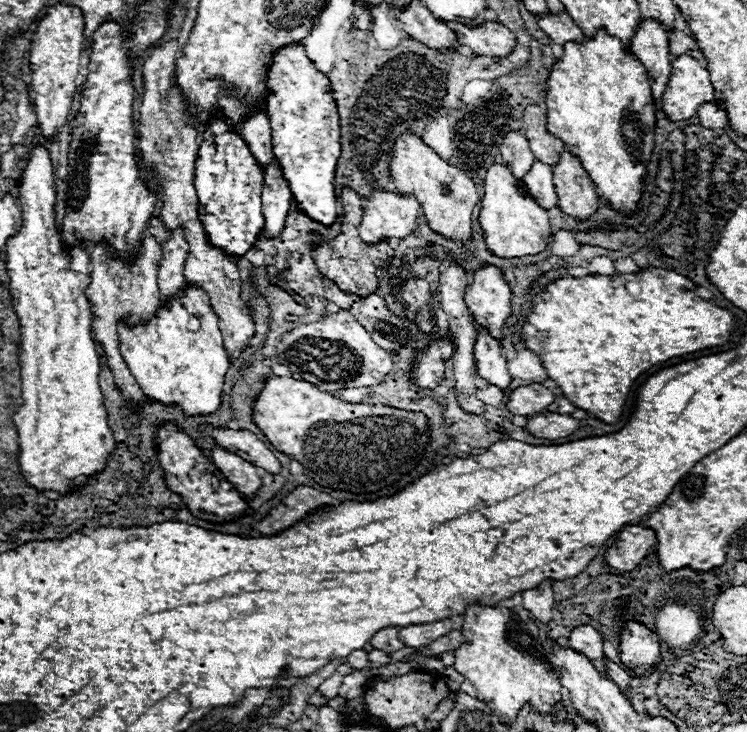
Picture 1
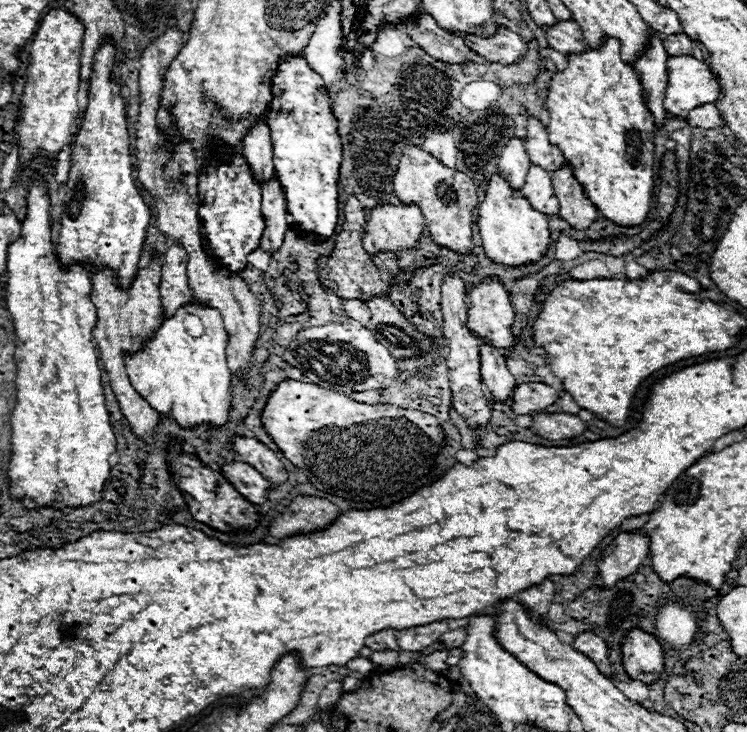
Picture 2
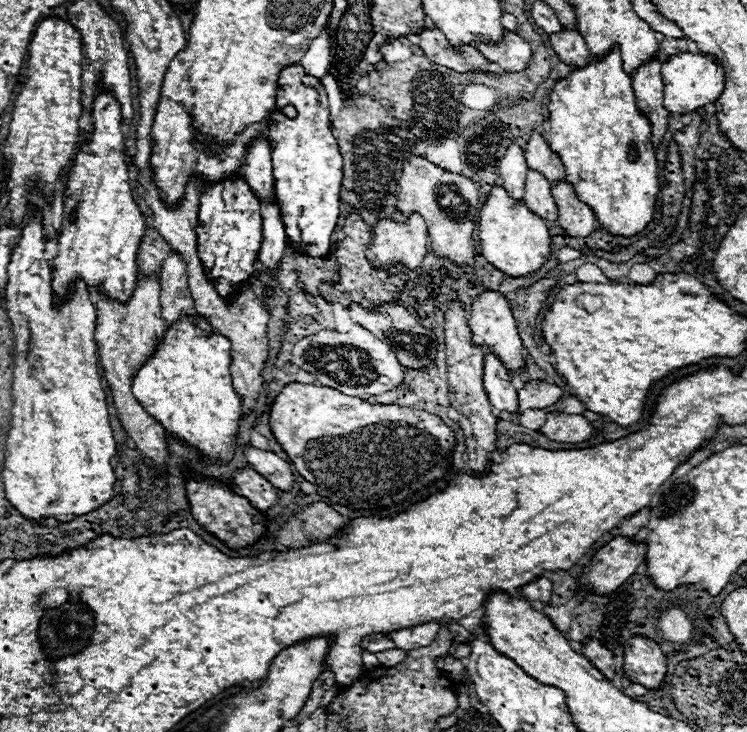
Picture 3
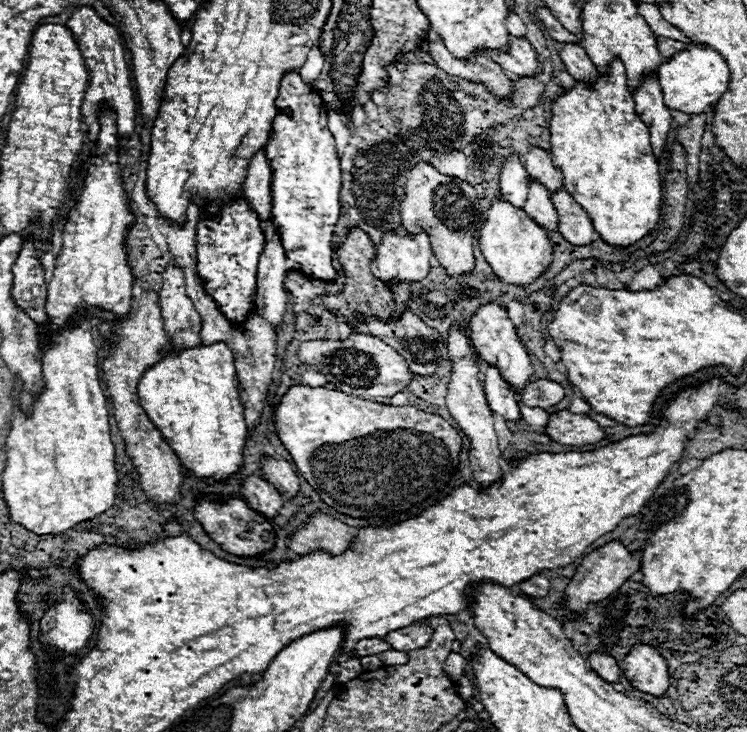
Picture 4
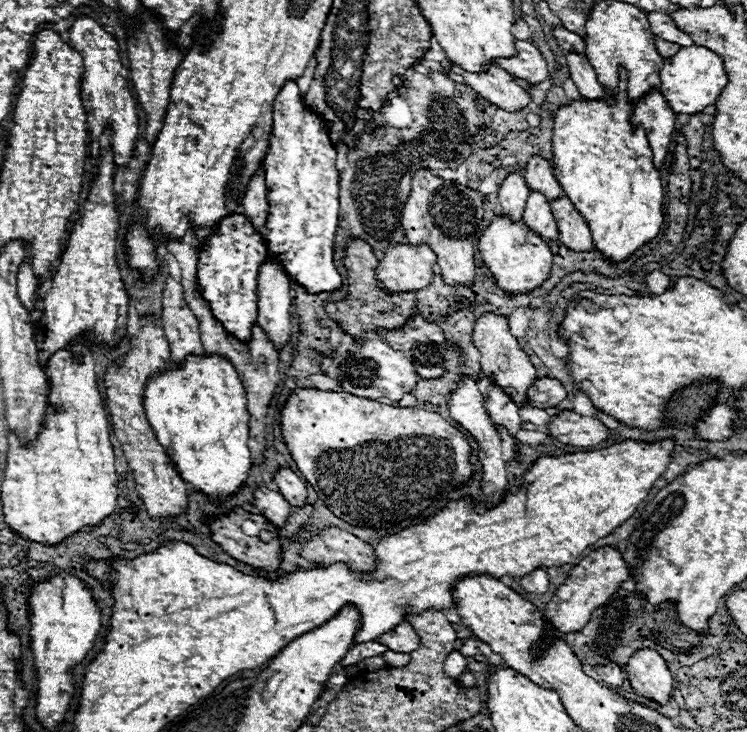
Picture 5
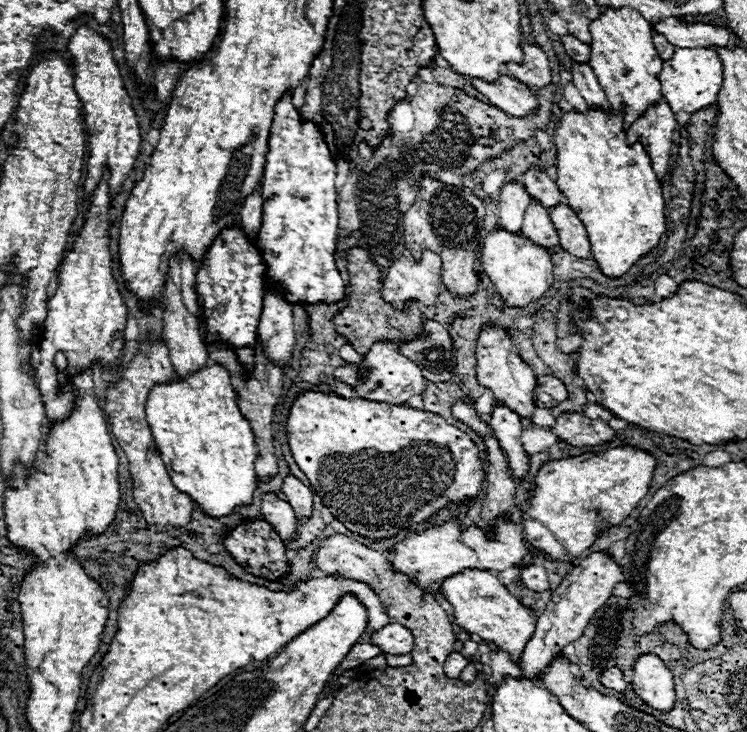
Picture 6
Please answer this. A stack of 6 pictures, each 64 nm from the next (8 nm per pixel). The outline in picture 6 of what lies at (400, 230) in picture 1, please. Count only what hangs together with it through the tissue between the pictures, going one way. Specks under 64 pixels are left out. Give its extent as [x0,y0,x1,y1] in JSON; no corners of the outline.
[382,250,444,310]

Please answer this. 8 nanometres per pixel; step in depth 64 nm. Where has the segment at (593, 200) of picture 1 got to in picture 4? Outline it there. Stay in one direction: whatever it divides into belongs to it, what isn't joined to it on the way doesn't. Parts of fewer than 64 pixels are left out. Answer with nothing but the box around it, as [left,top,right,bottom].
[552,190,596,246]

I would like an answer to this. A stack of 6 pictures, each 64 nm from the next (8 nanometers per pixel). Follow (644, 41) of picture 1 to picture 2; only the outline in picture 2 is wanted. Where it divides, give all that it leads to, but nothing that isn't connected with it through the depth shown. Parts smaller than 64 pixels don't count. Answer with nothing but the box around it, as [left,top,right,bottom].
[634,34,668,128]

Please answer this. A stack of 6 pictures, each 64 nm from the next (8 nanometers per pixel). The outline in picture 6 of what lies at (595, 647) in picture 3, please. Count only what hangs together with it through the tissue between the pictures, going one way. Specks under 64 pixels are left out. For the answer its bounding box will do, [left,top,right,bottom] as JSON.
[600,654,676,712]

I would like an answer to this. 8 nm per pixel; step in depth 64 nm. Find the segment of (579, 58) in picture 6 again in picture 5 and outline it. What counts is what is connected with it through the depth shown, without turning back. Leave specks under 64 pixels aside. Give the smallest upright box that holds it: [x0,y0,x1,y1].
[552,28,586,54]

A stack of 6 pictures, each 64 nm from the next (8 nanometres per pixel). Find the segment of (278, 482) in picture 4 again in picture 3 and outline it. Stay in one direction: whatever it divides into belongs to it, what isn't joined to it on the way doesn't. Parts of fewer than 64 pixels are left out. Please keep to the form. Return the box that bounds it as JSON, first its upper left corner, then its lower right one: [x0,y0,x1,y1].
[246,446,294,492]

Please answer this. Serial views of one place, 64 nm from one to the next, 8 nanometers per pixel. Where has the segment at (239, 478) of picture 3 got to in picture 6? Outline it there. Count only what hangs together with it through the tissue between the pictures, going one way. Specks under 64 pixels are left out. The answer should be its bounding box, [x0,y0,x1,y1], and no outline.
[262,494,298,542]

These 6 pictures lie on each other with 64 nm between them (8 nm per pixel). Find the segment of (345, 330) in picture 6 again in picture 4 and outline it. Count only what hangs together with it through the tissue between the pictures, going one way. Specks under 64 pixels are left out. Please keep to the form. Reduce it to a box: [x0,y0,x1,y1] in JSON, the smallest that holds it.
[322,228,410,330]

